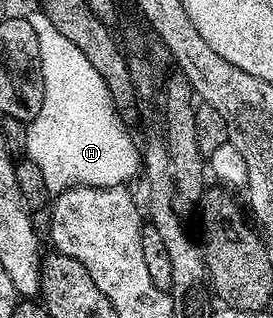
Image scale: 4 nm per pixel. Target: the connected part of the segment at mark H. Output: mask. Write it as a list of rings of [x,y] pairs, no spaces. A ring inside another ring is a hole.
[[[52,33],[51,43],[41,45],[41,64],[43,65],[43,103],[41,112],[27,126],[28,144],[26,157],[41,168],[45,175],[45,184],[52,195],[68,190],[71,186],[121,186],[130,183],[134,174],[141,170],[141,154],[137,142],[123,131],[125,125],[120,111],[116,110],[109,96],[109,88],[89,64],[89,56],[77,48],[77,44],[69,44],[65,36]]]

